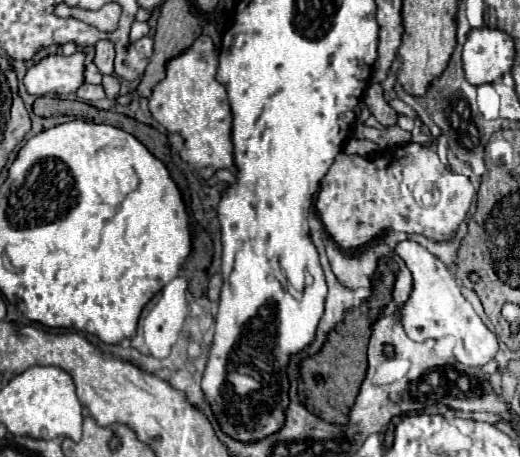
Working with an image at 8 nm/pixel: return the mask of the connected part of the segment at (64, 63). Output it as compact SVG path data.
M76 50L72 56L50 54L38 64L30 66L24 76L24 86L32 96L46 96L48 92L64 96L76 92L84 84L86 54Z

